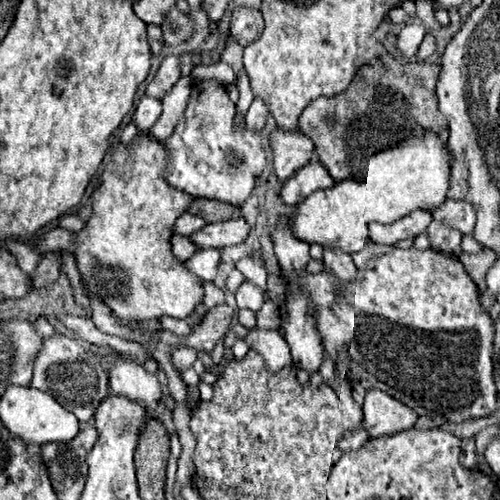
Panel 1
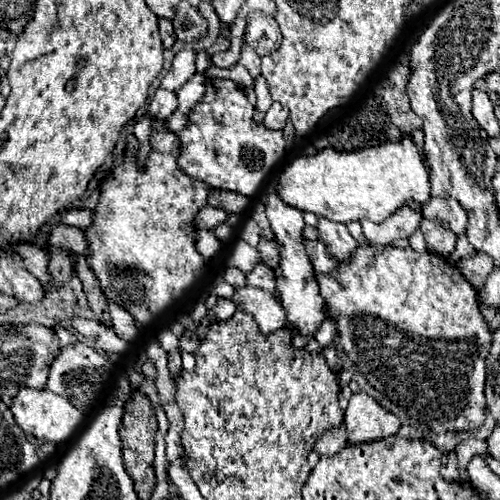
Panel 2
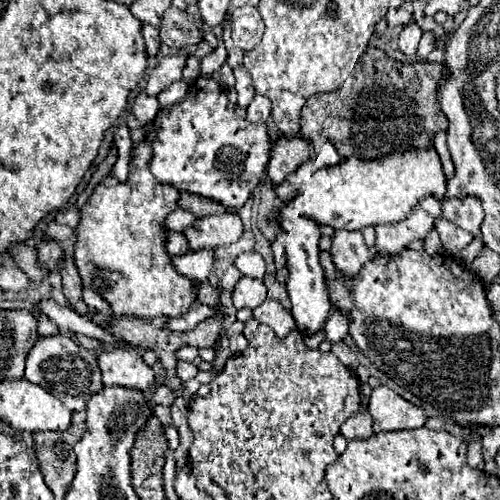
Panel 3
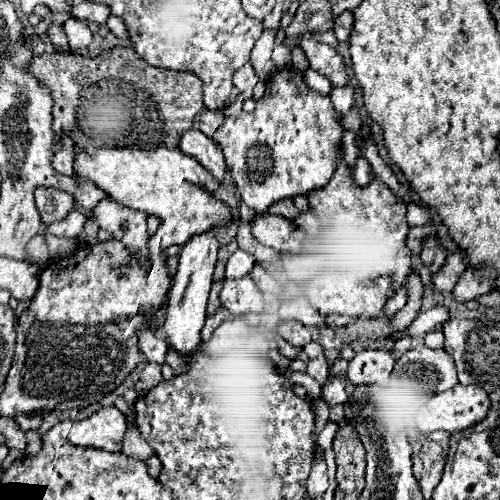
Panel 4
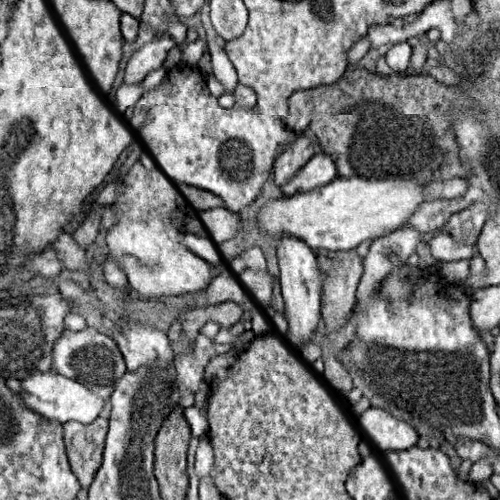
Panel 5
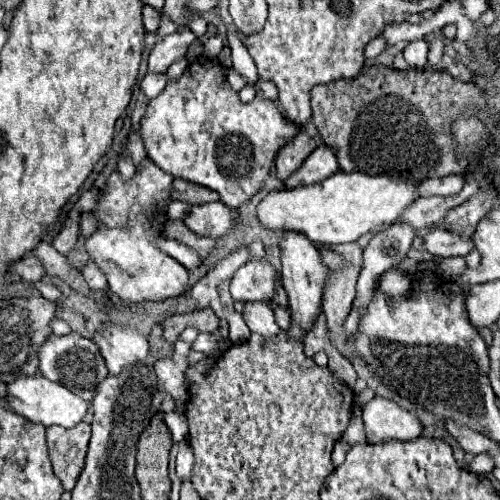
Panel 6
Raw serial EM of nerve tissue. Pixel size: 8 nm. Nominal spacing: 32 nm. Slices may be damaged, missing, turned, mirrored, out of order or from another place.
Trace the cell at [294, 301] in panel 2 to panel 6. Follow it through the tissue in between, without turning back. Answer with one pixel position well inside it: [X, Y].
[305, 274]

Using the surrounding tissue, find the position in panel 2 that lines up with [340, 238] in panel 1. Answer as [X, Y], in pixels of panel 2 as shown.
[331, 206]

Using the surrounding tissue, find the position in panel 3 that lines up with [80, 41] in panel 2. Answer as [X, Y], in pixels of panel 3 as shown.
[53, 41]

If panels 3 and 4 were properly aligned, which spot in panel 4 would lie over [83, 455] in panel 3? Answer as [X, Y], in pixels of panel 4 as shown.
[404, 455]

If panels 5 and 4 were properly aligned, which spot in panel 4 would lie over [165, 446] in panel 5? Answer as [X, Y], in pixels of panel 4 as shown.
[355, 458]

